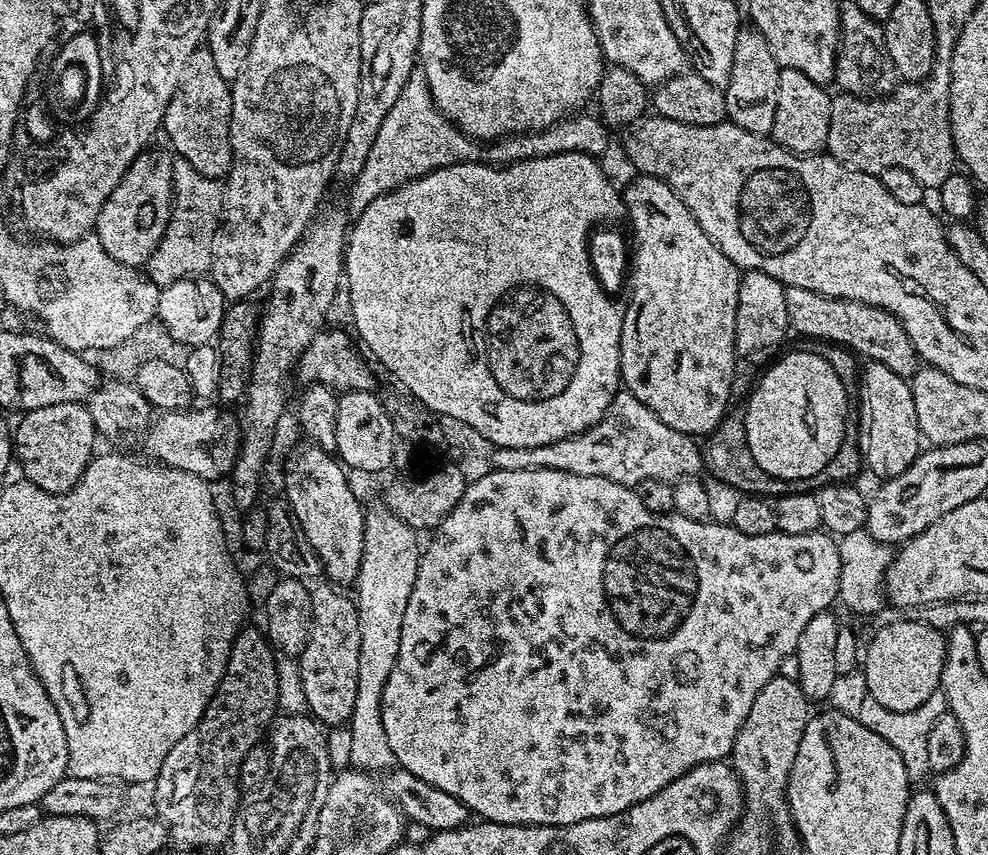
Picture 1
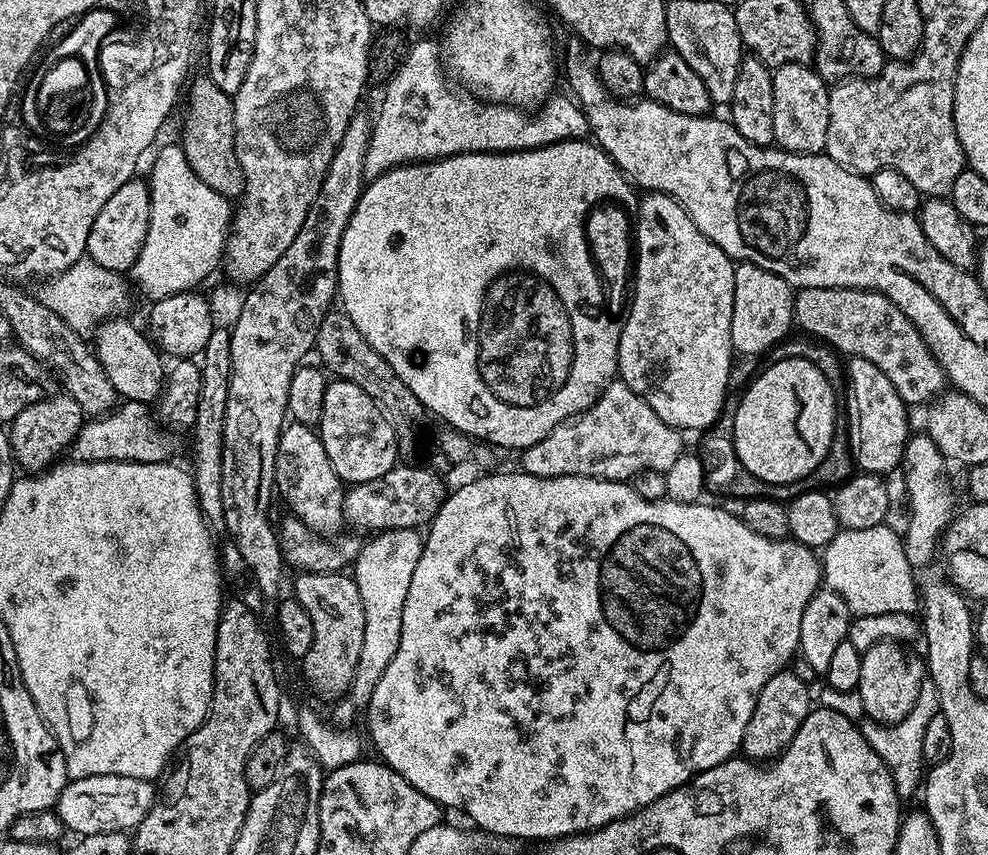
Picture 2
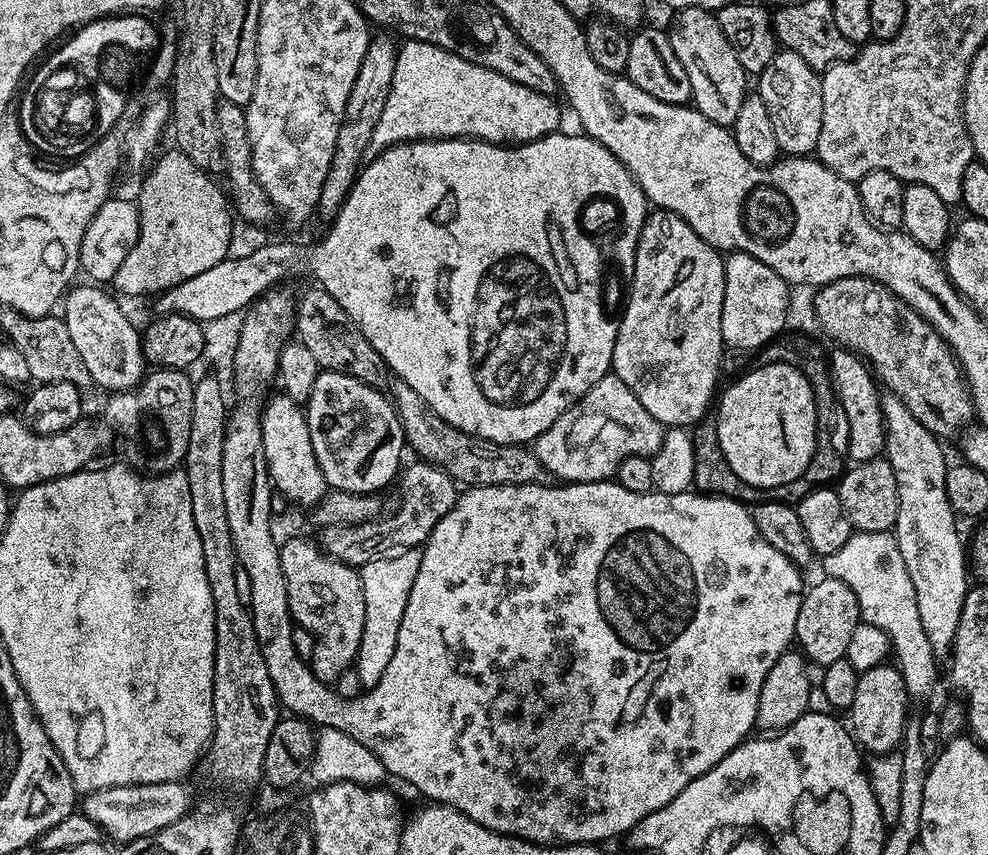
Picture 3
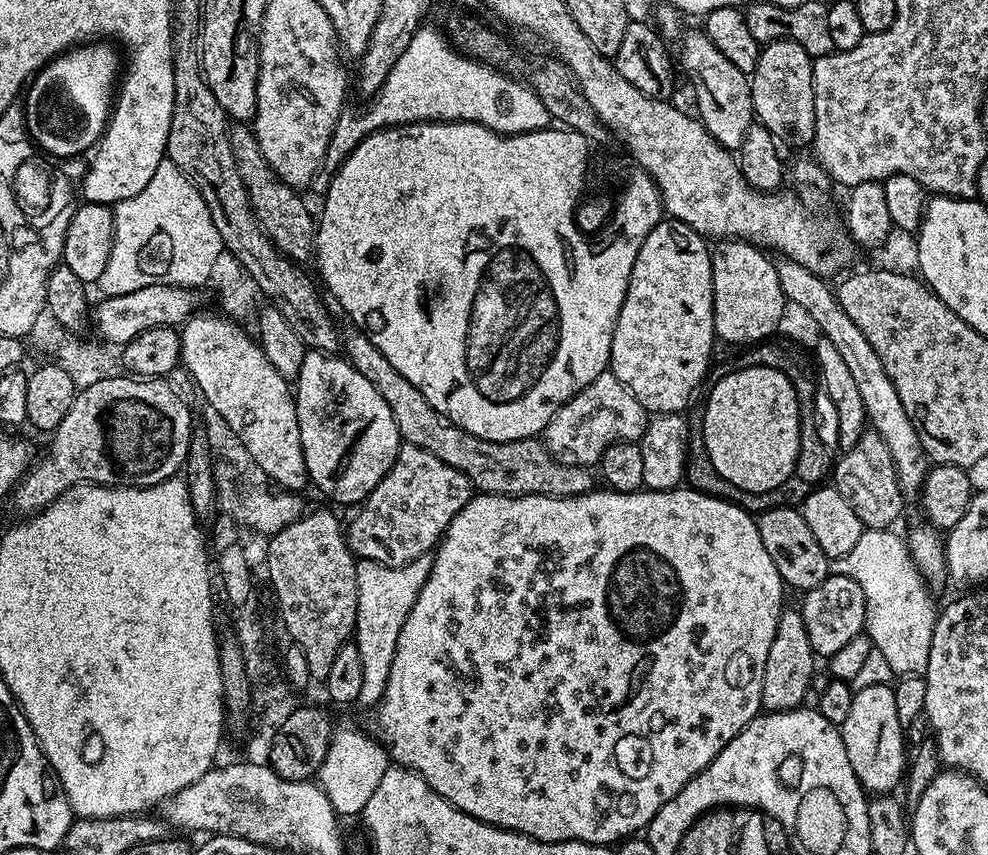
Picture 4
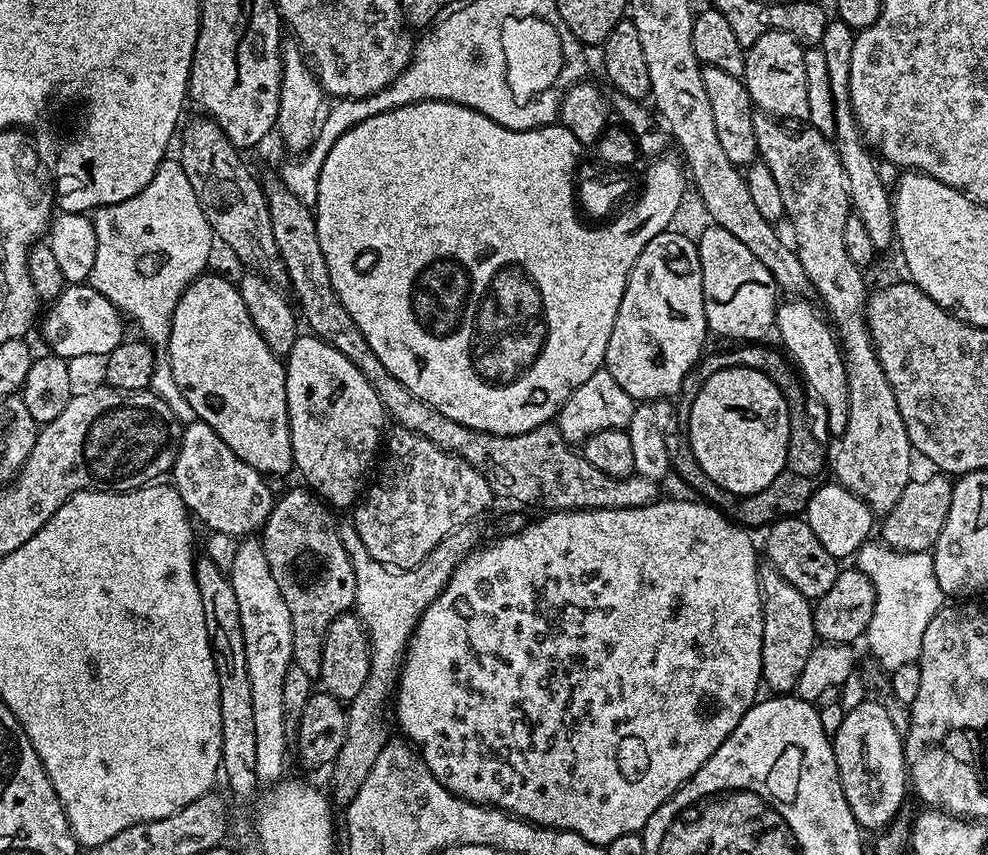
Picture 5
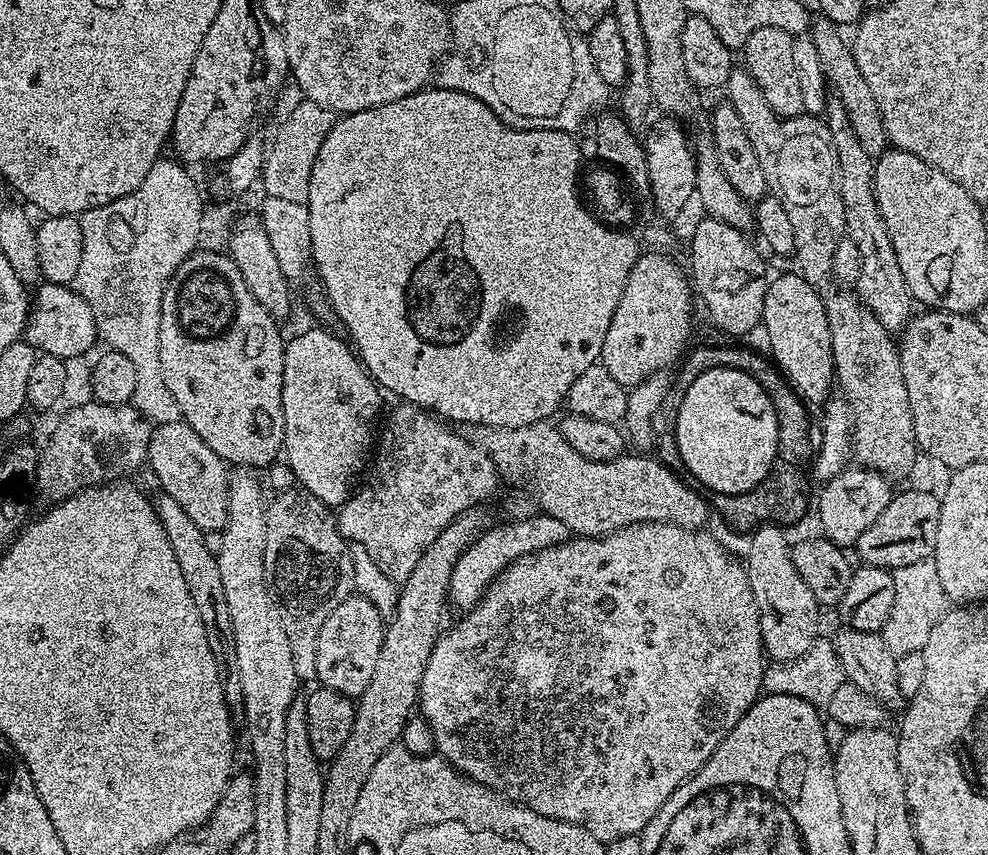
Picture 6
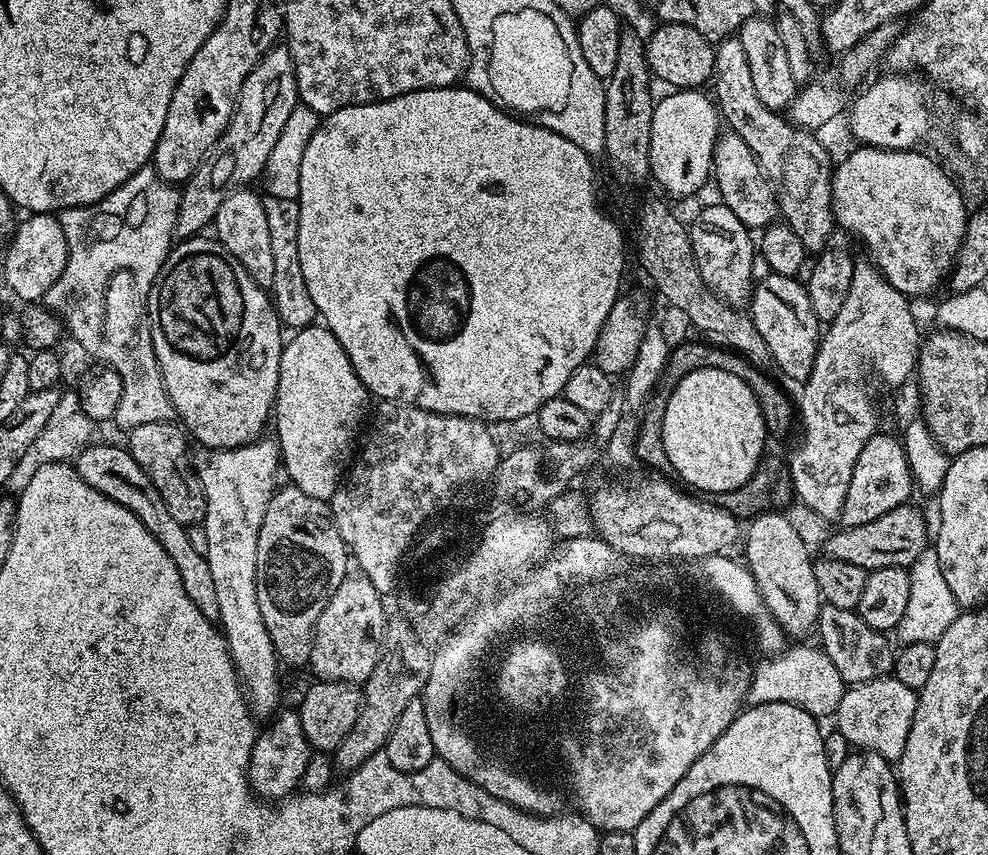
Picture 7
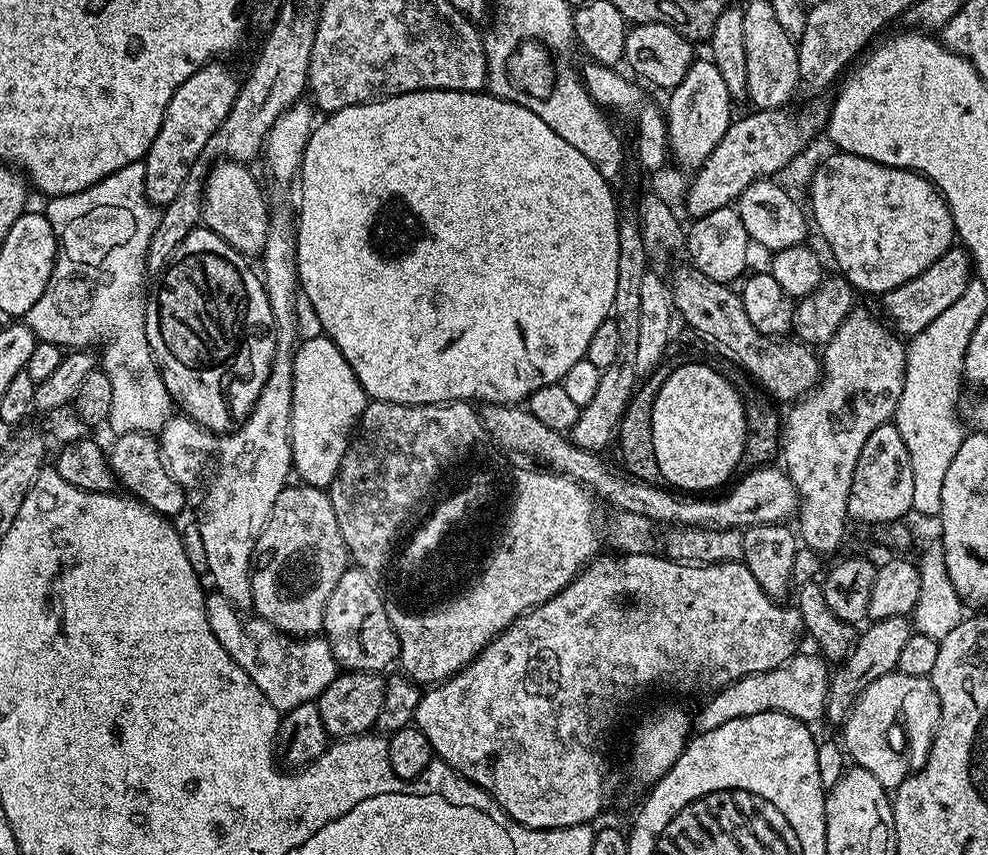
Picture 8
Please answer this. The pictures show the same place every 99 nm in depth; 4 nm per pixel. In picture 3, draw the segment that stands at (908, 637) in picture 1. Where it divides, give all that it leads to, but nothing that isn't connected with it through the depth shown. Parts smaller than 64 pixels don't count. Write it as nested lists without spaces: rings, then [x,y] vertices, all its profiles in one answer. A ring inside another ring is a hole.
[[[885,662],[860,673],[858,694],[854,697],[854,706],[850,709],[852,724],[850,731],[857,743],[873,755],[893,753],[903,741],[904,724],[908,721],[910,697],[902,682],[899,668]]]

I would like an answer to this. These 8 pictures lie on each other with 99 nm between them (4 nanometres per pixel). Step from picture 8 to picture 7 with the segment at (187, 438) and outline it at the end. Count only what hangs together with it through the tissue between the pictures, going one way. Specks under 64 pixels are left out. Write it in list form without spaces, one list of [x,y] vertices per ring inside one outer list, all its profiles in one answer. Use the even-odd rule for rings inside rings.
[[[261,438],[253,444],[241,448],[217,448],[203,453],[205,456],[195,457],[194,467],[196,476],[206,498],[206,510],[202,527],[206,530],[206,542],[210,546],[208,551],[208,565],[210,575],[214,577],[214,590],[218,597],[219,627],[224,634],[224,641],[232,655],[244,689],[248,707],[257,717],[271,717],[281,707],[280,704],[280,668],[282,661],[274,650],[274,642],[270,642],[270,630],[266,630],[266,622],[262,622],[262,610],[258,606],[258,534],[262,530],[262,518],[266,518],[266,506],[270,506],[270,498],[276,491],[274,484],[275,471],[282,461],[280,445],[272,438]]]

